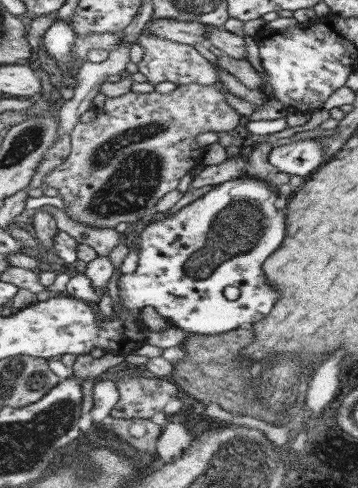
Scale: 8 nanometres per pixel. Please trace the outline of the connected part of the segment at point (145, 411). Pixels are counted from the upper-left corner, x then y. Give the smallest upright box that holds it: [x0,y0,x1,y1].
[113,376,179,418]

